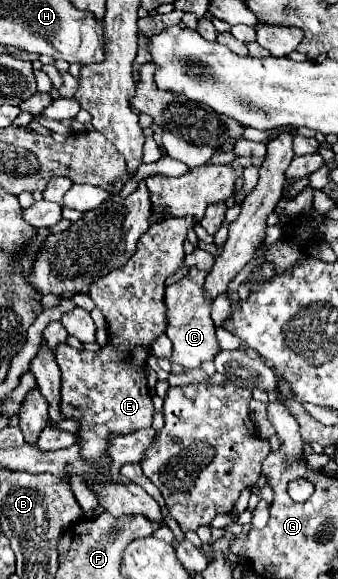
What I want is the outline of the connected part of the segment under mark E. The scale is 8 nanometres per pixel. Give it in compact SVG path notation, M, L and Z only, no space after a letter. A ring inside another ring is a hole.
M166 218L152 224L138 240L138 250L126 266L94 280L88 296L94 300L96 308L102 310L108 322L110 340L104 348L98 352L81 351L62 343L54 352L62 372L60 410L64 418L74 418L80 424L76 432L80 456L96 468L110 470L108 446L112 436L130 434L152 424L154 406L146 382L146 364L150 344L166 330L164 280L180 268L186 256L182 244L186 240L186 230L192 224L192 218ZM144 318L154 318L156 324L140 326L138 322L144 322Z

